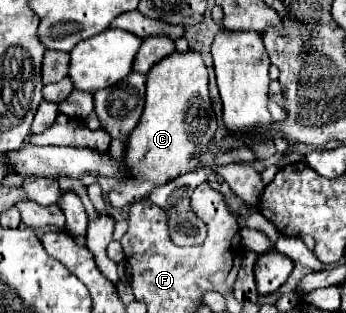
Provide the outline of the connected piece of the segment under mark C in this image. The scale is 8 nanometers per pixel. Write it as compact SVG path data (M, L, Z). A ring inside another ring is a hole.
M197 52L171 54L157 62L147 74L147 96L139 124L129 134L123 162L127 166L127 180L119 182L107 192L111 208L125 208L143 198L149 198L153 188L171 182L181 174L197 172L199 168L215 168L217 174L231 186L231 190L245 204L257 206L263 182L259 172L241 164L217 164L217 152L209 150L215 140L215 116L207 92L207 68Z

